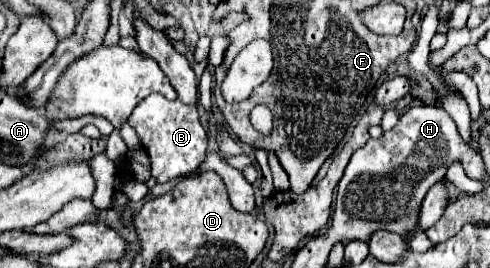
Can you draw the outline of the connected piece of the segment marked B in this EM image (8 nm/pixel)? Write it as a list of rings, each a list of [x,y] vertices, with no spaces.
[[[152,94],[150,98],[146,98],[144,108],[134,110],[128,124],[138,132],[144,150],[148,150],[152,176],[158,180],[158,184],[196,172],[196,168],[202,164],[202,158],[206,156],[208,138],[206,130],[200,124],[196,106],[178,100],[166,100],[160,94]]]

